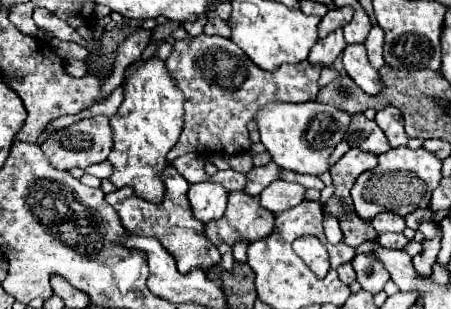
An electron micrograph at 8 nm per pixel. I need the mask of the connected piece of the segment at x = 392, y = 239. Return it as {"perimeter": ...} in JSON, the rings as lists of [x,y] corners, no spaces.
{"perimeter":[[[386,233],[386,235],[380,235],[378,241],[380,241],[380,245],[386,247],[386,249],[402,249],[402,247],[408,243],[408,239],[406,239],[402,233],[400,233],[400,235]]]}

